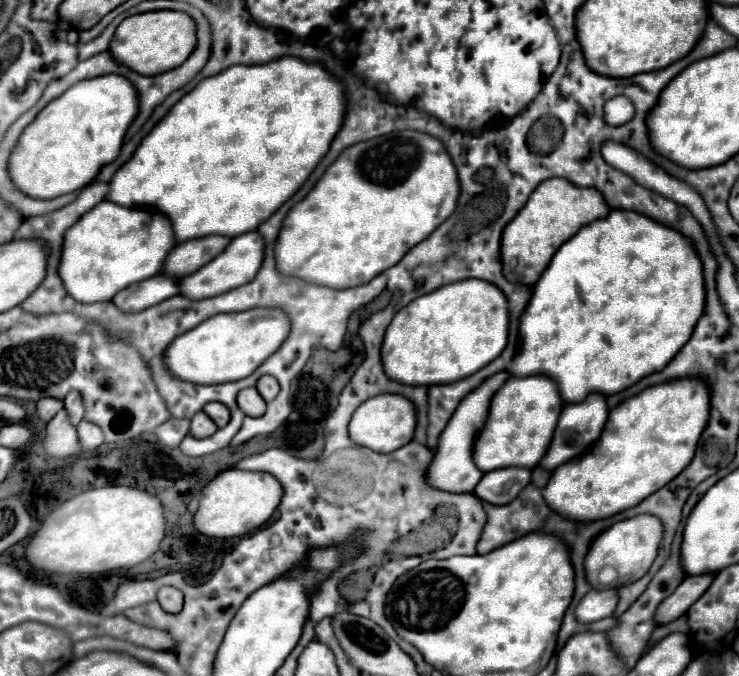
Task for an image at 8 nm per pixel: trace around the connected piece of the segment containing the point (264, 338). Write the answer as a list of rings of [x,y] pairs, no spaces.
[[[254,308],[238,314],[218,314],[190,332],[176,336],[162,352],[164,368],[178,380],[192,384],[224,384],[250,376],[290,332],[290,320],[282,310]]]

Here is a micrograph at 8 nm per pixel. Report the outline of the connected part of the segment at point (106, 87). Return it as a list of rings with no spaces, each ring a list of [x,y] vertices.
[[[118,74],[74,84],[44,106],[34,122],[24,128],[8,158],[10,180],[22,194],[38,200],[52,200],[88,186],[100,168],[118,156],[124,132],[136,114],[138,94]]]

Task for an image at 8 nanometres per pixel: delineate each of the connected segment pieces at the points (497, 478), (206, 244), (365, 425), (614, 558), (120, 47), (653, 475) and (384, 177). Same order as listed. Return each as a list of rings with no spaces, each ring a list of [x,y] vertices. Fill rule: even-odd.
[[[502,468],[502,470],[494,470],[482,476],[482,480],[478,482],[478,486],[474,488],[474,496],[494,504],[494,506],[502,506],[512,502],[518,492],[528,486],[530,482],[530,470],[526,468]]]
[[[206,236],[206,238],[176,244],[164,260],[162,274],[184,278],[196,272],[198,268],[202,268],[204,264],[208,264],[214,256],[218,256],[228,242],[230,238],[226,236]]]
[[[380,394],[356,408],[348,424],[348,432],[350,432],[350,440],[356,440],[358,446],[366,446],[374,452],[388,454],[412,440],[414,426],[416,426],[416,412],[410,400],[398,394]]]
[[[634,516],[622,522],[616,522],[614,526],[610,526],[606,532],[602,532],[590,546],[586,558],[584,558],[584,572],[586,572],[586,580],[594,590],[606,590],[606,588],[620,588],[620,586],[628,586],[636,580],[640,580],[648,568],[652,566],[658,546],[662,540],[662,524],[660,520],[656,520],[656,516]],[[602,568],[614,568],[618,572],[618,578],[610,584],[600,584],[598,582],[598,574]]]
[[[156,10],[128,16],[116,28],[114,40],[110,42],[110,54],[118,64],[142,76],[156,76],[180,66],[196,46],[196,24],[184,12]]]
[[[684,378],[684,380],[672,380],[666,384],[650,386],[644,392],[618,404],[610,412],[602,436],[596,440],[596,446],[592,446],[592,450],[588,450],[584,458],[574,458],[552,472],[546,488],[542,490],[546,504],[560,516],[578,522],[604,520],[640,504],[646,496],[666,486],[674,476],[678,476],[690,464],[698,438],[708,422],[710,398],[706,394],[708,388],[702,380]]]
[[[402,130],[358,142],[346,148],[306,198],[288,210],[274,244],[276,268],[286,276],[306,280],[306,284],[324,284],[338,290],[362,286],[398,264],[412,246],[426,240],[454,212],[458,188],[456,168],[444,144],[428,134]]]

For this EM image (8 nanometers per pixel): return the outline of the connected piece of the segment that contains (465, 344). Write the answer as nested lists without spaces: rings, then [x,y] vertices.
[[[462,280],[412,300],[394,314],[382,340],[382,366],[390,380],[406,386],[434,386],[462,380],[492,362],[508,340],[506,298],[494,284]]]

